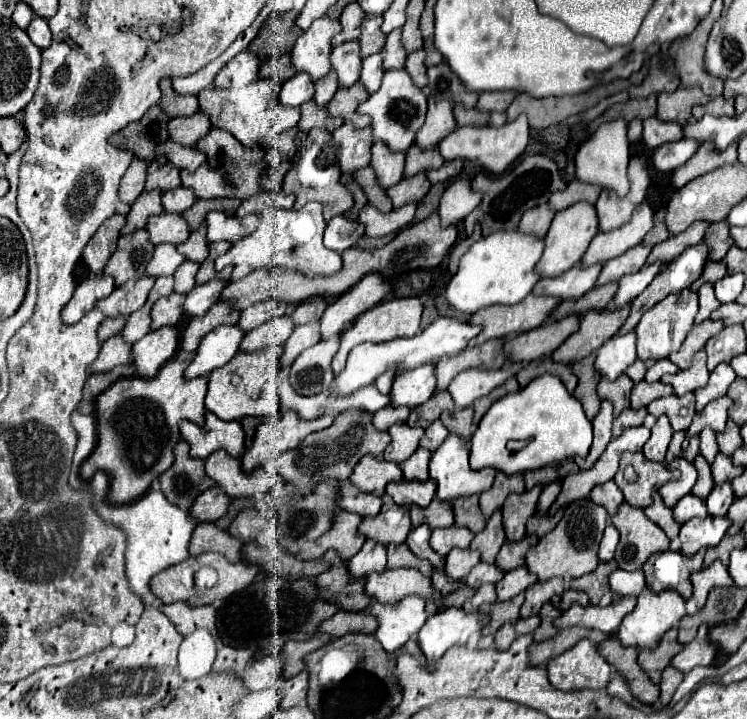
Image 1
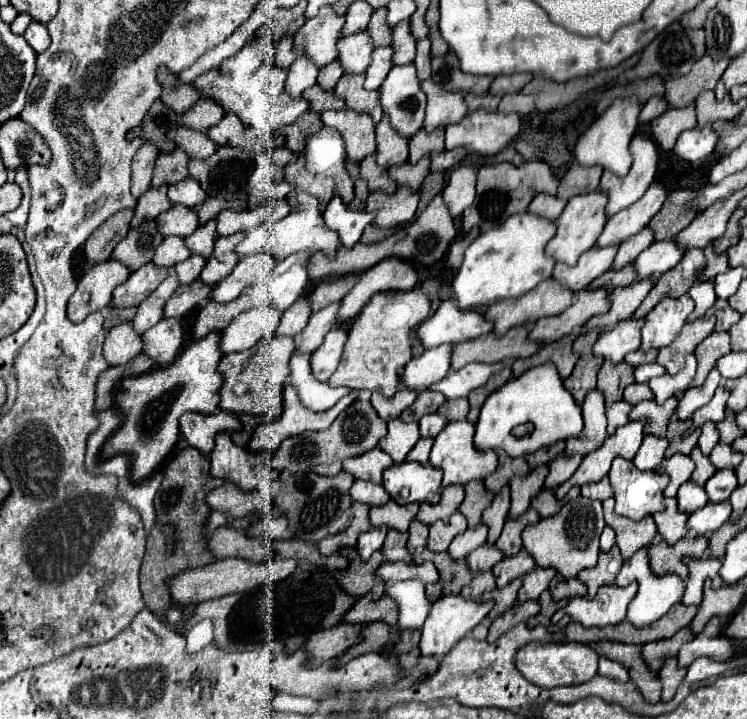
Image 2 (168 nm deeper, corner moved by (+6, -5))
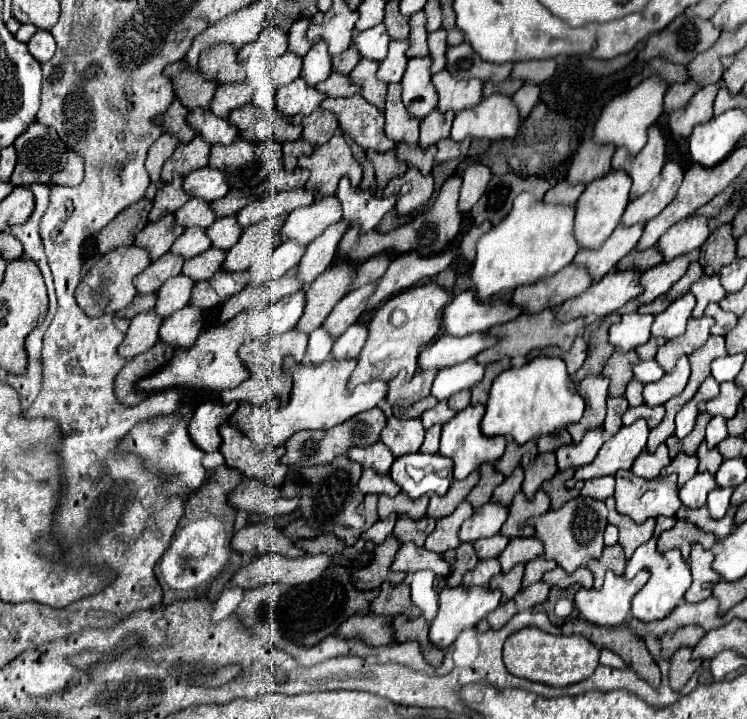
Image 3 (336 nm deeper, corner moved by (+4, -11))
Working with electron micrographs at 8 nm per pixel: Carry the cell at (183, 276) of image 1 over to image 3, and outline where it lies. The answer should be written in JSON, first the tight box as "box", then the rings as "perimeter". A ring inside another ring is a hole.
{"box":[182,246,226,282],"perimeter":[[[212,246],[206,252],[202,252],[194,258],[188,258],[182,272],[196,282],[210,280],[210,276],[214,276],[222,268],[224,258],[226,258],[226,250],[218,250]]]}

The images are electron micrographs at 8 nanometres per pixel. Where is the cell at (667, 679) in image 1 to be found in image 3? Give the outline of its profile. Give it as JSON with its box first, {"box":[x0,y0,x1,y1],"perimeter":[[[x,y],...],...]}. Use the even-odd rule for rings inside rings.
{"box":[670,648,700,690],"perimeter":[[[680,648],[670,662],[670,686],[674,690],[680,690],[698,666],[700,660],[692,660],[692,648]]]}

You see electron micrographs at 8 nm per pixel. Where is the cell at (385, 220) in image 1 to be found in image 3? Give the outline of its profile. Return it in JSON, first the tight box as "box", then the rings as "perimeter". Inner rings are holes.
{"box":[384,168,434,214],"perimeter":[[[408,168],[400,178],[394,178],[388,182],[384,196],[398,194],[396,212],[410,214],[410,212],[422,208],[428,202],[428,198],[432,196],[432,192],[434,192],[434,176],[422,174],[418,168]]]}

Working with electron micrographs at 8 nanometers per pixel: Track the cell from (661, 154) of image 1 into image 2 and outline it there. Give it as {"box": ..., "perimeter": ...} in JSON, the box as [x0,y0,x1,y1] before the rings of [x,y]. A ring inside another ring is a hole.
{"box":[674,126,716,162],"perimeter":[[[706,126],[704,130],[686,130],[680,134],[676,146],[674,146],[674,156],[686,162],[700,162],[706,160],[716,146],[716,132],[712,130],[712,126]]]}

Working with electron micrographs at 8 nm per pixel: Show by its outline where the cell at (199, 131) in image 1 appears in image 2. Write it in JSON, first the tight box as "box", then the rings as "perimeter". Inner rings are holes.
{"box":[180,98,224,130],"perimeter":[[[200,98],[194,104],[194,108],[190,108],[188,112],[182,114],[180,124],[182,126],[192,126],[192,130],[208,130],[210,126],[214,126],[222,118],[224,118],[224,110],[216,102]]]}

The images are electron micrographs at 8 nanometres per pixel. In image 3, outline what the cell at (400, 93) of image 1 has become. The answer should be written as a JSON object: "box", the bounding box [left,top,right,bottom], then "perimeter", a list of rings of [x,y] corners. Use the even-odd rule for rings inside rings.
{"box":[402,56,438,120],"perimeter":[[[430,56],[408,60],[408,68],[402,78],[402,98],[410,114],[420,120],[436,108],[438,92],[432,84]]]}

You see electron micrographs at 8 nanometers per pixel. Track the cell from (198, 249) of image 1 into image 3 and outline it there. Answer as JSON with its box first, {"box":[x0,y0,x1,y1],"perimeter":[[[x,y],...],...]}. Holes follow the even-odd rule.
{"box":[208,216,244,250],"perimeter":[[[224,216],[218,218],[210,228],[208,228],[208,236],[212,238],[212,244],[216,248],[224,248],[230,250],[242,236],[244,228],[238,224],[236,216]]]}

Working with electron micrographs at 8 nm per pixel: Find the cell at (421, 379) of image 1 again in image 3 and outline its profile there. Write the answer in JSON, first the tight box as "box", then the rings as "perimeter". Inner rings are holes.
{"box":[420,334,498,370],"perimeter":[[[440,334],[436,342],[428,344],[420,354],[420,368],[436,368],[442,370],[452,364],[460,364],[468,358],[474,358],[484,348],[494,346],[498,340],[490,334],[470,334],[470,336],[446,336]]]}

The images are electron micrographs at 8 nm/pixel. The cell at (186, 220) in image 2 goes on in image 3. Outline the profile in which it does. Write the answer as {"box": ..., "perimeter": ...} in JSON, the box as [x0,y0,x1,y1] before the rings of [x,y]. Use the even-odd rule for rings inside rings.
{"box":[176,198,216,228],"perimeter":[[[192,198],[192,200],[188,200],[188,202],[176,212],[176,224],[184,226],[184,228],[192,228],[192,226],[208,228],[214,220],[216,220],[216,214],[214,214],[210,202],[202,200],[202,198]]]}

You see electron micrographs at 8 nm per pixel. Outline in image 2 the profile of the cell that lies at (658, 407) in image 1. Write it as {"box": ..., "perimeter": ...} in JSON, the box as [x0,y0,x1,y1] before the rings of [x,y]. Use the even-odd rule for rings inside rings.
{"box":[630,398,678,436],"perimeter":[[[668,398],[666,404],[658,404],[654,400],[640,402],[632,408],[630,420],[646,420],[646,424],[644,424],[646,434],[666,436],[668,424],[674,418],[676,408],[678,408],[678,398]]]}

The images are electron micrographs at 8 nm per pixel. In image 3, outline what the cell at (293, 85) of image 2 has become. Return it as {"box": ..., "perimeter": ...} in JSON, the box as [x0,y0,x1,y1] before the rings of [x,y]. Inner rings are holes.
{"box":[302,40,332,86],"perimeter":[[[320,40],[304,56],[302,76],[308,86],[316,86],[318,82],[326,80],[330,76],[330,72],[332,72],[332,56],[328,54],[328,44],[324,40]]]}

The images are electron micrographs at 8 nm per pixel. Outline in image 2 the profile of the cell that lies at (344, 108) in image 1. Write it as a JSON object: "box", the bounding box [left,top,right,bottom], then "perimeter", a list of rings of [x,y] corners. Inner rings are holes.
{"box":[334,74,382,124],"perimeter":[[[344,74],[334,88],[334,94],[346,102],[346,108],[356,114],[368,114],[374,124],[382,118],[382,108],[378,104],[378,90],[364,90],[364,74]]]}

